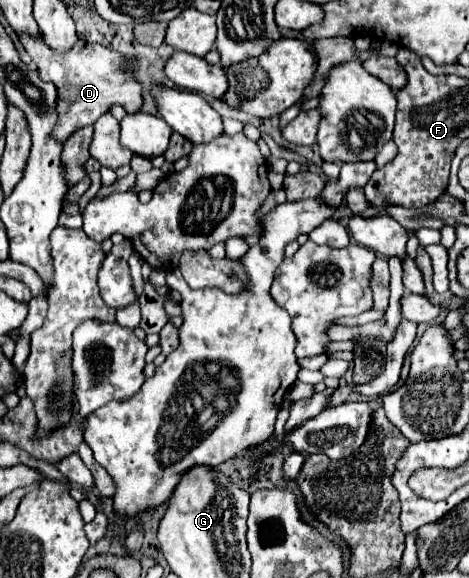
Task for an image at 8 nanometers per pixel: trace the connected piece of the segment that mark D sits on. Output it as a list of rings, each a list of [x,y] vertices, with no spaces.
[[[20,35],[20,41],[28,55],[32,57],[38,75],[42,81],[50,81],[58,89],[58,99],[56,99],[56,111],[58,111],[58,121],[50,133],[50,137],[58,143],[66,143],[70,135],[82,127],[94,125],[100,115],[108,113],[112,105],[124,107],[128,115],[136,115],[142,111],[144,97],[142,97],[142,83],[136,81],[132,69],[128,69],[130,59],[124,59],[118,51],[112,51],[100,43],[88,43],[88,41],[78,41],[68,55],[56,55],[44,39],[32,39],[28,35]]]

